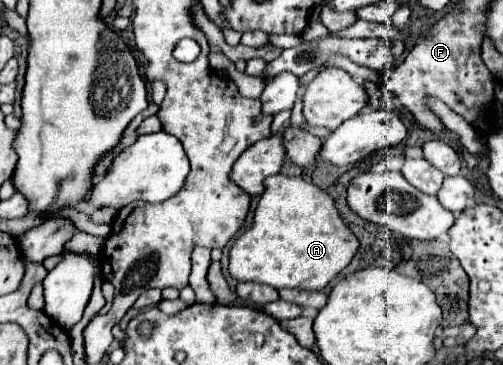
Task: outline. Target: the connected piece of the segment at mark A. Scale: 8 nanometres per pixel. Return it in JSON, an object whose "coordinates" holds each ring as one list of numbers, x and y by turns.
{"coordinates":[[272,175,266,179,266,191,262,193,254,225,244,231,230,249,230,275,236,281,252,281,252,283,266,283,274,289,304,289,304,291,322,291,344,267,350,265,358,251,358,239,344,225,338,209,334,207,332,197,322,191,320,187,300,179,300,177,286,177,286,175]]}

